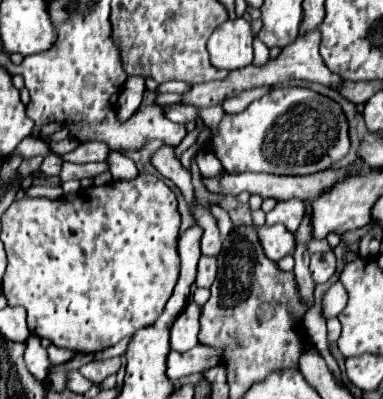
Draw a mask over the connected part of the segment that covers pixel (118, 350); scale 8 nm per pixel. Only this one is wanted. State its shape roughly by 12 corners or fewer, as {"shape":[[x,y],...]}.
{"shape":[[130,337],[95,354],[95,360],[120,357],[127,350]]}

